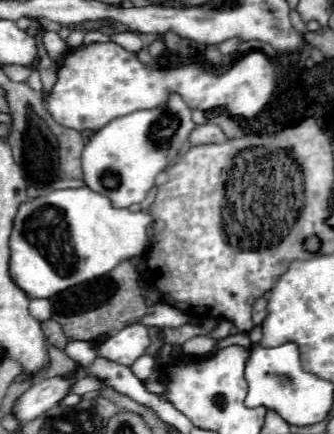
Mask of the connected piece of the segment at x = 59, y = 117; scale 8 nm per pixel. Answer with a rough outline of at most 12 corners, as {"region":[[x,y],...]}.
{"region":[[109,41],[69,49],[43,101],[59,125],[97,131],[163,105],[269,103],[273,63],[249,51],[217,75],[151,69]]}

